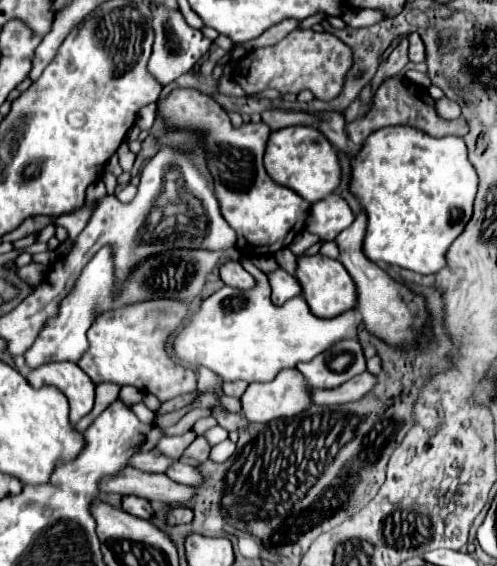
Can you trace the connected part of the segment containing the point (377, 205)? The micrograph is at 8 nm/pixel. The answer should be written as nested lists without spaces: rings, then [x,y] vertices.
[[[385,126],[367,138],[353,164],[351,192],[367,212],[363,252],[371,262],[387,262],[417,274],[435,274],[447,266],[445,254],[473,216],[479,176],[467,158],[467,144],[459,136],[433,138],[415,126]]]

